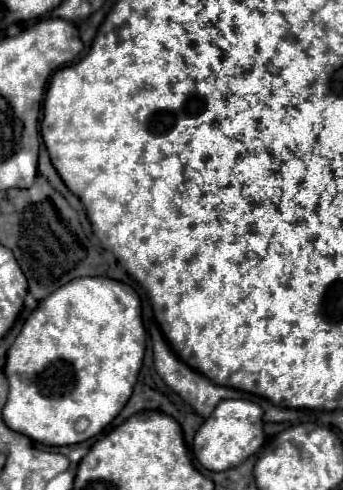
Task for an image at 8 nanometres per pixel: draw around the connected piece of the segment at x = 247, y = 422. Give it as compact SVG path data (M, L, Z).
M226 399L204 421L194 437L194 457L208 471L226 471L238 467L248 457L256 455L266 441L262 407L246 399Z

